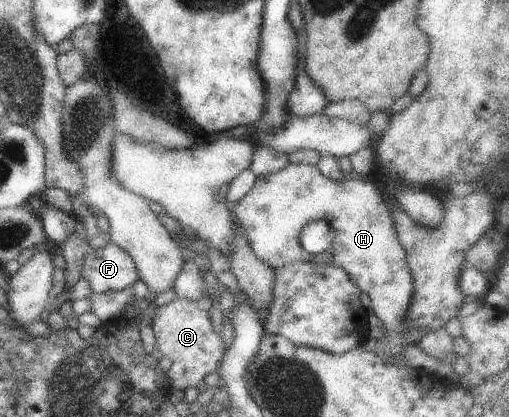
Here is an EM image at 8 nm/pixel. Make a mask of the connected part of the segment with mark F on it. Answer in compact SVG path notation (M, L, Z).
M109 244L102 249L93 249L91 254L83 260L83 276L91 286L92 293L106 293L109 291L118 291L120 289L126 289L132 287L135 282L139 280L139 273L132 259L132 256L119 248L117 245Z

